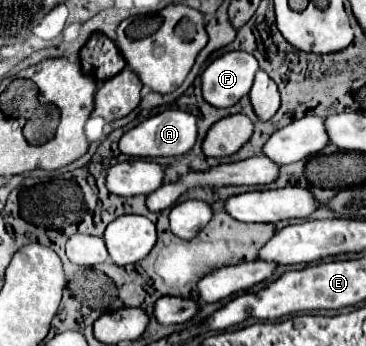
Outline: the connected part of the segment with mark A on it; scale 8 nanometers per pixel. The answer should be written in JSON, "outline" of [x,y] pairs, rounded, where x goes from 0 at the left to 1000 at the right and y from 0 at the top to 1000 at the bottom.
{"outline":[[[451,318],[429,335],[402,341],[380,364],[347,376],[325,405],[325,434],[347,451],[374,457],[434,457],[434,451],[495,451],[511,445],[538,410],[538,341],[500,318]]]}

